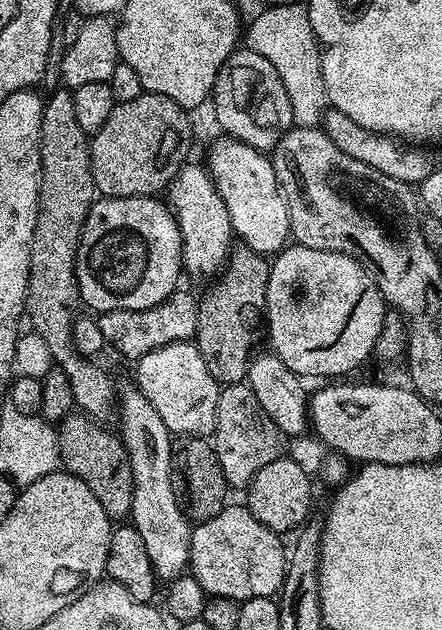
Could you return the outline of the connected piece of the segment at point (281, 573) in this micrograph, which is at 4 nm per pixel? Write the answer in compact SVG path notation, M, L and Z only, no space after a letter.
M226 504L223 511L219 511L219 515L215 515L206 521L196 522L191 529L191 551L189 552L189 569L191 575L199 583L199 587L203 587L209 597L226 597L227 599L235 599L238 603L247 599L255 599L256 597L272 597L276 598L281 592L281 586L285 583L285 567L287 564L286 546L281 546L282 538L267 527L263 527L263 523L259 523L259 519L255 519L255 515L251 515L251 511L244 505Z

